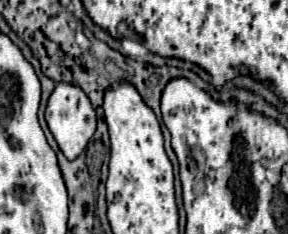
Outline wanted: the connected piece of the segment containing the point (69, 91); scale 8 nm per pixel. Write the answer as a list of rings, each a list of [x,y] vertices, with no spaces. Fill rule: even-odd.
[[[60,82],[60,84],[56,84],[54,92],[48,98],[46,124],[52,132],[58,148],[64,152],[64,156],[68,160],[76,160],[96,130],[96,112],[92,108],[88,96],[80,88],[76,88],[74,84]]]

